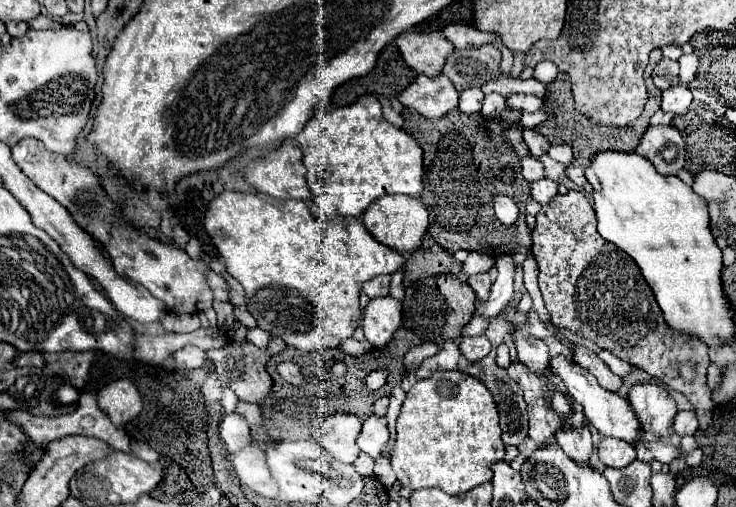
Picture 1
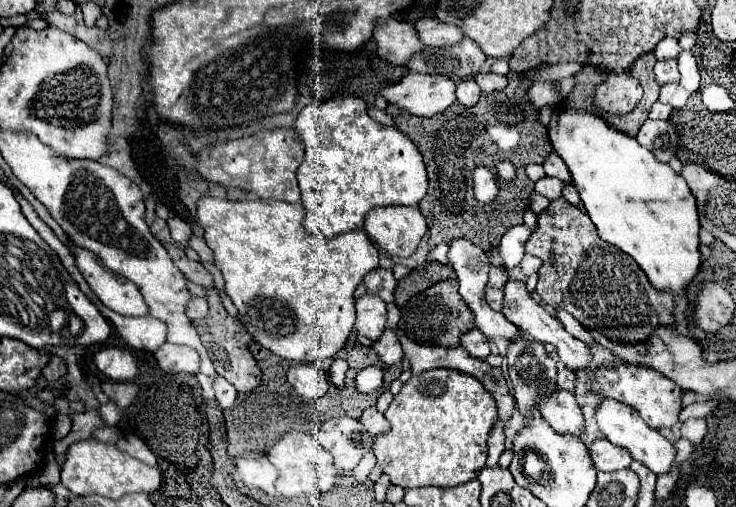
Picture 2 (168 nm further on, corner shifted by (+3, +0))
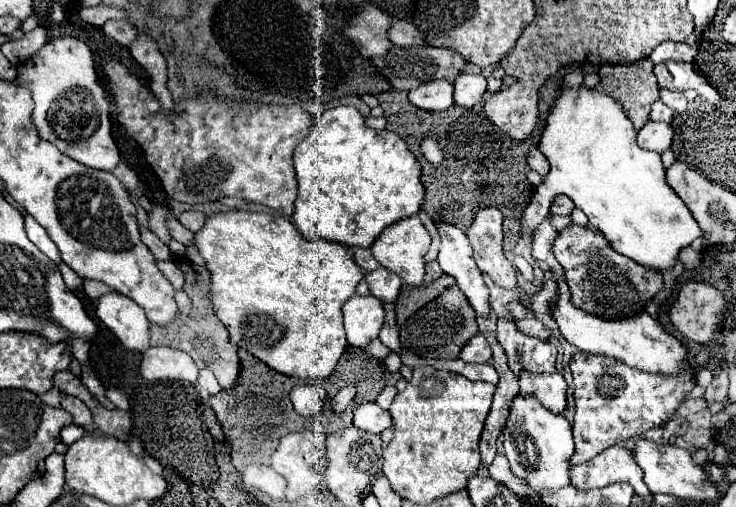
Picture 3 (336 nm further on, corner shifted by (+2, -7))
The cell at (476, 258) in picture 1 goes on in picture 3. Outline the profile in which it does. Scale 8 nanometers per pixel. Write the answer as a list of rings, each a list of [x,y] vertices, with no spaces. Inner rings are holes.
[[[434,219],[434,225],[442,239],[440,253],[438,253],[438,263],[442,271],[456,279],[458,287],[464,291],[474,311],[486,317],[490,313],[488,287],[484,285],[482,273],[472,259],[472,247],[468,243],[466,233],[446,221]]]

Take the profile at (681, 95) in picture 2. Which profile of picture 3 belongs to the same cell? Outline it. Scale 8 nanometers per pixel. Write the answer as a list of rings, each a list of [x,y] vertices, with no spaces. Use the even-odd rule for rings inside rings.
[[[660,89],[660,99],[662,99],[662,101],[664,101],[668,107],[672,107],[674,111],[678,111],[678,113],[684,113],[684,111],[686,111],[688,101],[686,101],[684,93],[680,93],[680,91]]]

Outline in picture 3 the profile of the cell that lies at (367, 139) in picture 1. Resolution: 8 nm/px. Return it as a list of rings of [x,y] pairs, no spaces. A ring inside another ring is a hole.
[[[336,107],[316,117],[310,135],[294,149],[294,169],[298,179],[294,221],[305,239],[326,239],[346,247],[370,247],[388,225],[416,215],[424,197],[420,165],[406,147],[406,141],[398,133],[366,127],[354,107]]]

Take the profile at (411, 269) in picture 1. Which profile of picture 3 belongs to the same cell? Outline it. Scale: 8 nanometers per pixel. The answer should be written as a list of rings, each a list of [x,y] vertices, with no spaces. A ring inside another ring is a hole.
[[[442,275],[438,281],[428,283],[428,285],[420,285],[420,287],[404,285],[402,295],[398,295],[398,299],[396,299],[396,321],[398,321],[398,325],[402,325],[410,315],[414,315],[420,307],[424,307],[426,303],[436,299],[444,289],[448,289],[454,283],[456,281],[452,277]]]

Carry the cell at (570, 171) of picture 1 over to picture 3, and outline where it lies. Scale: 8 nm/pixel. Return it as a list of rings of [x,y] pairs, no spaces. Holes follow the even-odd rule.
[[[532,147],[532,149],[530,149],[530,153],[528,153],[528,165],[530,165],[532,169],[536,169],[542,177],[550,171],[548,161],[546,161],[546,157],[540,153],[538,147]]]

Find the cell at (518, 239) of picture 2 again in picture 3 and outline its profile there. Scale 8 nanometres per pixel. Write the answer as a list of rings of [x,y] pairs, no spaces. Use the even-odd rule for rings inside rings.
[[[588,87],[560,91],[548,111],[538,149],[548,159],[550,171],[524,211],[524,231],[542,223],[558,195],[568,195],[618,253],[650,269],[674,265],[682,247],[704,237],[684,201],[668,187],[660,155],[638,147],[632,121],[610,95]]]

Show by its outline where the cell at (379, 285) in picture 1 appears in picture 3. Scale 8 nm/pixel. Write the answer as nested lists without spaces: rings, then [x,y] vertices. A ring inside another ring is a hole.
[[[384,267],[368,273],[366,281],[368,281],[370,293],[374,297],[378,297],[380,301],[384,301],[384,303],[394,301],[398,297],[398,293],[400,293],[400,287],[402,287],[402,279],[396,273],[384,269]]]

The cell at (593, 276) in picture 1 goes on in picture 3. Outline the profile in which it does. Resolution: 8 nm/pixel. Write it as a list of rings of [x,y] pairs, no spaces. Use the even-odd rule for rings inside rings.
[[[570,225],[558,231],[552,253],[564,269],[564,279],[572,293],[572,303],[604,319],[632,317],[644,311],[646,301],[662,289],[662,275],[656,269],[648,269],[626,255],[620,255],[612,245],[590,231],[588,227]]]

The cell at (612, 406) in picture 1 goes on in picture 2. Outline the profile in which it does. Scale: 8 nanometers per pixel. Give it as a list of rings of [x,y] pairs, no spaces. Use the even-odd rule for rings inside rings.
[[[601,400],[599,406],[595,408],[595,420],[597,420],[597,426],[599,430],[605,434],[605,438],[615,444],[615,446],[623,446],[627,450],[631,450],[631,456],[633,460],[639,460],[643,462],[651,472],[655,474],[663,474],[663,472],[669,472],[669,468],[675,464],[675,448],[673,444],[663,438],[657,430],[649,428],[643,418],[639,416],[639,412],[635,408],[631,408],[629,404],[623,404],[619,400]]]

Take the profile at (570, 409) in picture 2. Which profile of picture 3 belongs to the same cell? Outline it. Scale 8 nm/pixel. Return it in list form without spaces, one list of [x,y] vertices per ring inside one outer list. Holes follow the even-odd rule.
[[[522,371],[518,375],[520,391],[532,391],[544,407],[556,413],[564,413],[566,409],[566,381],[560,373],[532,373]]]

